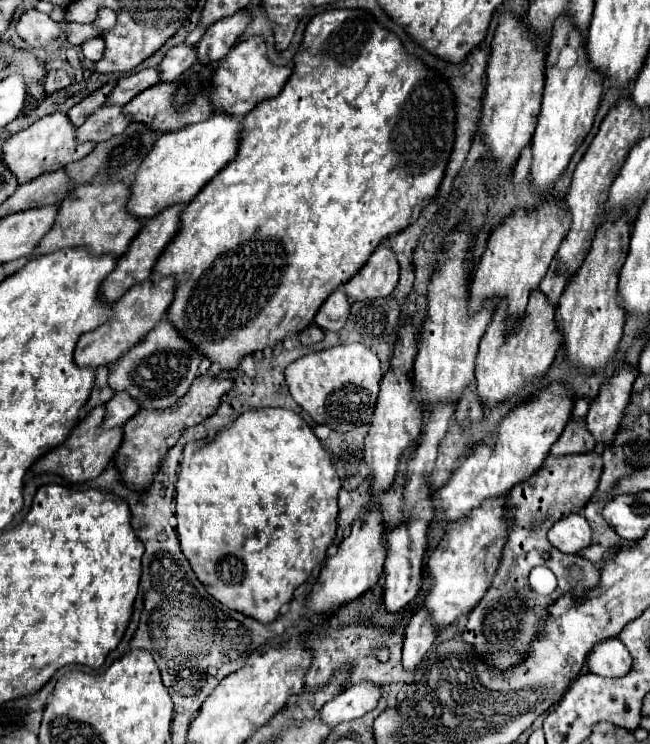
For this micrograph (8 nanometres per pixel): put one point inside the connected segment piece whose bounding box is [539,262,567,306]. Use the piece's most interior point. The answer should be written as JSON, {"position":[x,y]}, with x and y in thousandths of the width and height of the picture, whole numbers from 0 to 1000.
{"position":[849,384]}

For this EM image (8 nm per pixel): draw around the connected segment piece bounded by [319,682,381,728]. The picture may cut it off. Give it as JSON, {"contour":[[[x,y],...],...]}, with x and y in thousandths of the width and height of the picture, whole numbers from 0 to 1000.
{"contour":[[[558,917],[515,935],[512,944],[500,944],[500,949],[491,954],[491,965],[497,968],[497,973],[512,978],[522,970],[555,965],[558,960],[571,957],[580,949],[583,938],[586,925],[571,917]]]}

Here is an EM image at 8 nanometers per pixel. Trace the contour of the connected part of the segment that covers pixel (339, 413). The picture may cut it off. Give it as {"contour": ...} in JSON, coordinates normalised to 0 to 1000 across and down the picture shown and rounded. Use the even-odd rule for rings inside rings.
{"contour":[[[522,462],[522,465],[503,468],[503,470],[491,470],[491,473],[463,478],[460,484],[454,484],[451,489],[442,492],[438,508],[442,508],[442,519],[445,519],[451,538],[488,570],[503,570],[509,578],[518,578],[518,581],[537,581],[537,578],[546,578],[549,573],[568,570],[574,562],[574,548],[580,540],[583,513],[586,513],[586,495],[583,495],[580,476],[574,476],[558,462]]]}

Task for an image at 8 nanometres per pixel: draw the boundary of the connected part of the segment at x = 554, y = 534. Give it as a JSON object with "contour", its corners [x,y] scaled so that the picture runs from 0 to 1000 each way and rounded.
{"contour":[[[894,691],[863,696],[842,718],[845,728],[863,742],[894,742],[909,734],[909,707]]]}

